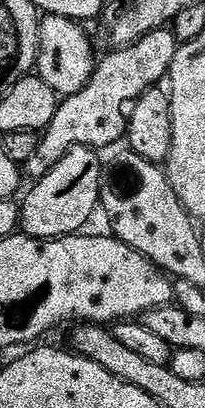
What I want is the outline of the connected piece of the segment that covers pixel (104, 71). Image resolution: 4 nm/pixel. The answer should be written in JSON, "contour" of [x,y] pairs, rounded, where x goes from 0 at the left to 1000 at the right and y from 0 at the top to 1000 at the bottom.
{"contour":[[[829,69],[771,71],[712,81],[683,100],[620,110],[600,120],[541,120],[478,142],[454,184],[395,223],[346,238],[312,238],[278,262],[278,282],[259,282],[259,301],[215,316],[190,336],[180,370],[161,370],[161,390],[122,407],[122,424],[151,439],[215,434],[346,365],[351,355],[434,360],[468,370],[507,370],[537,355],[595,348],[620,331],[629,292],[649,282],[649,262],[668,262],[668,243],[707,233],[707,223],[761,216],[776,199],[820,186],[844,164],[863,98]]]}

